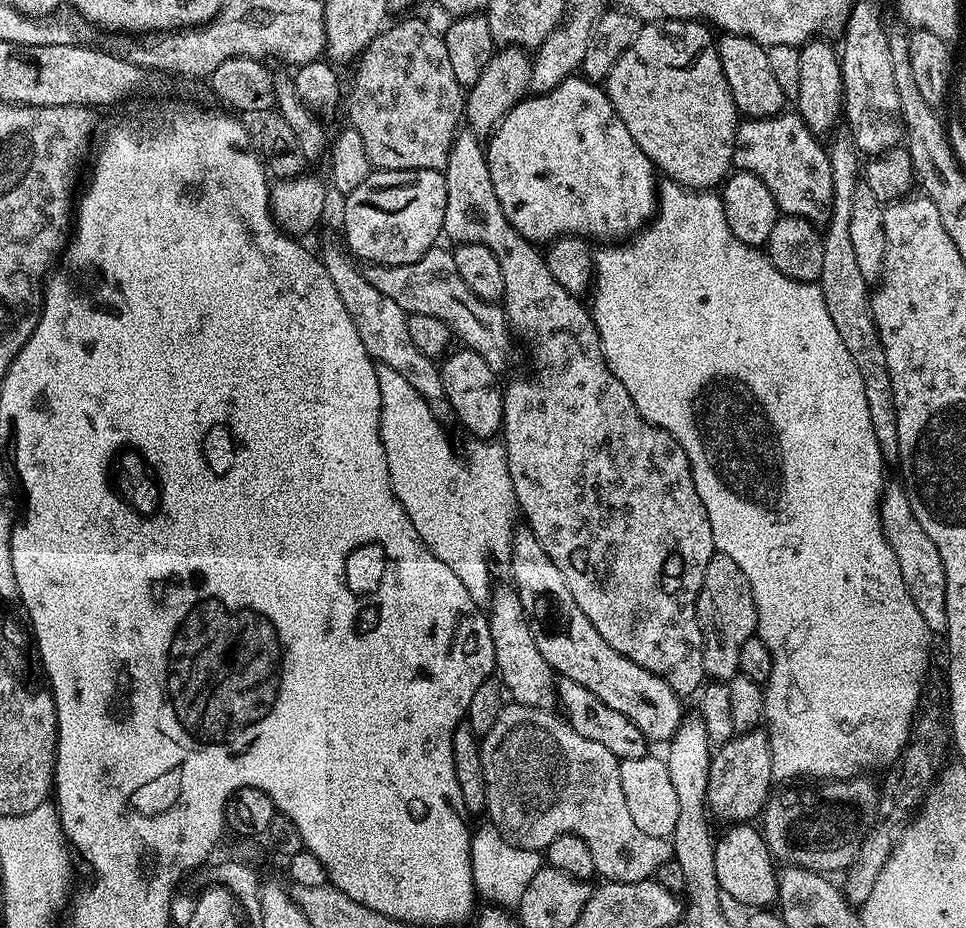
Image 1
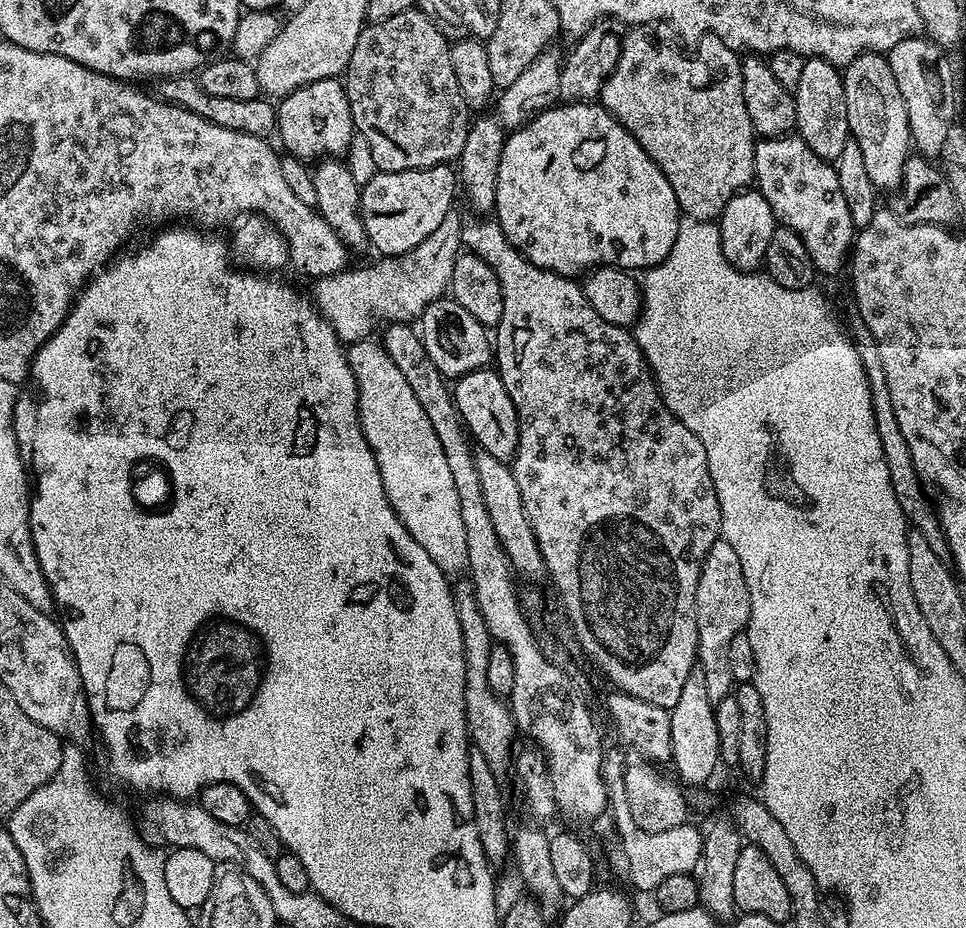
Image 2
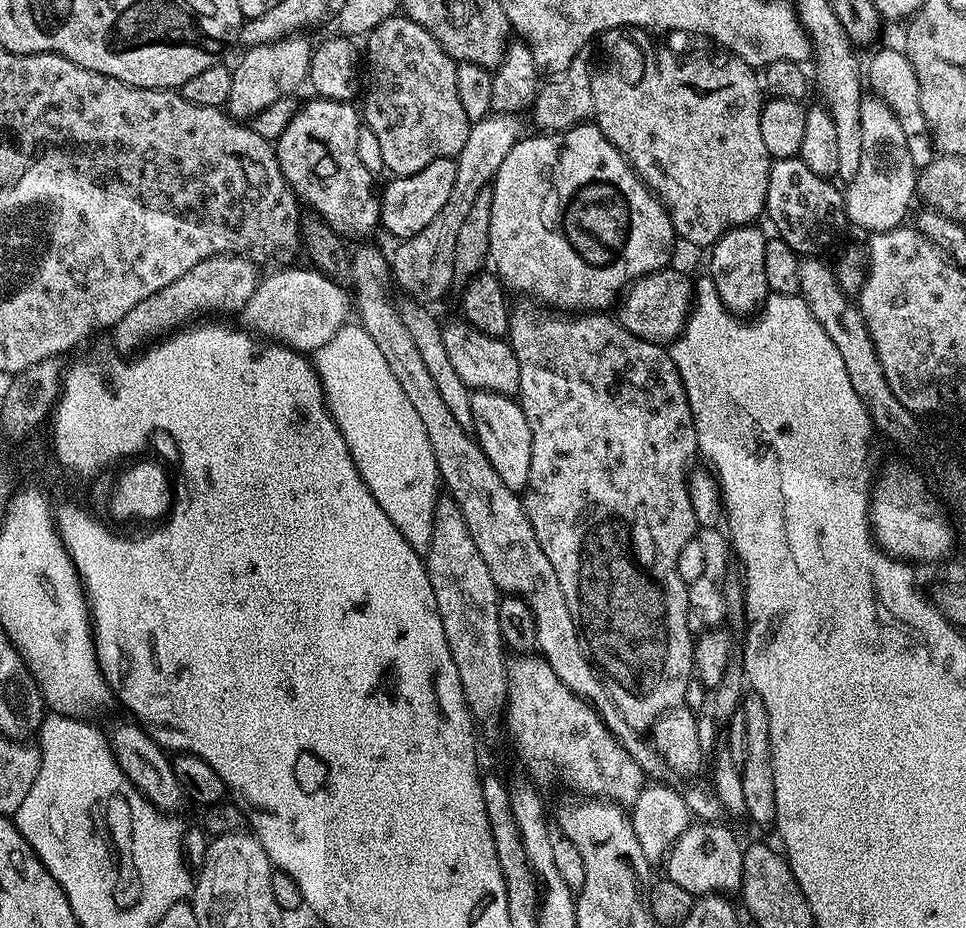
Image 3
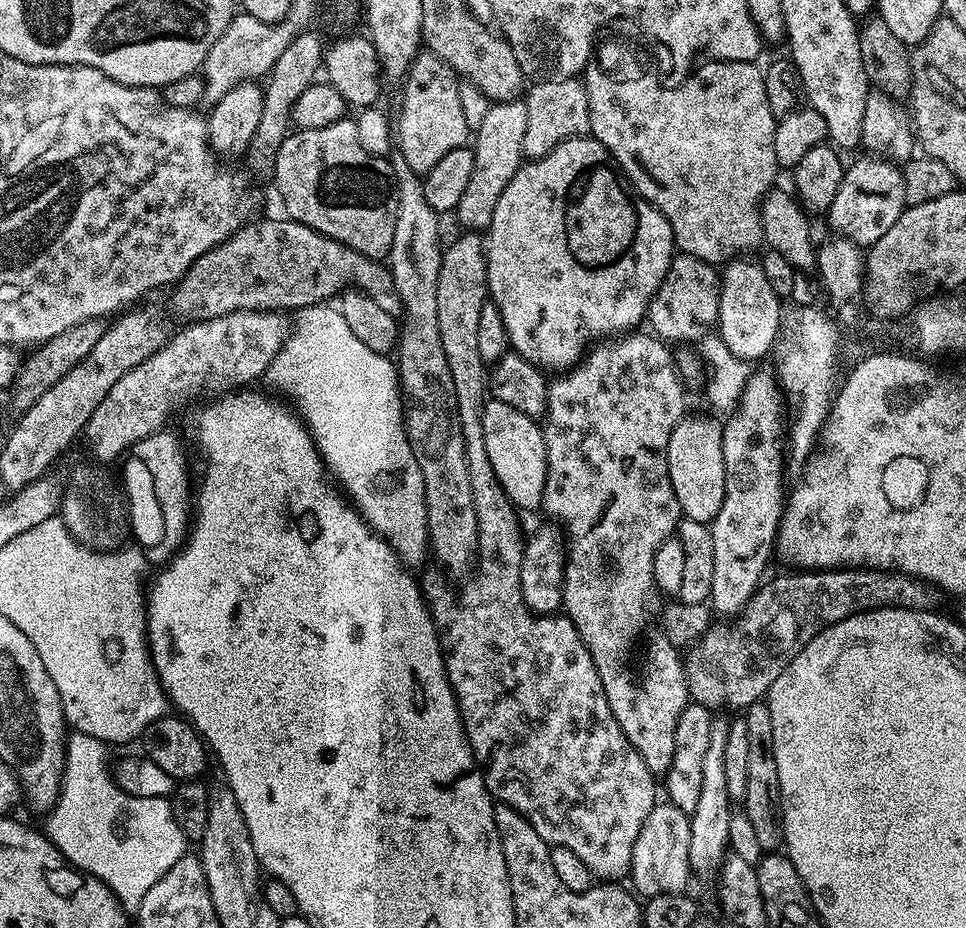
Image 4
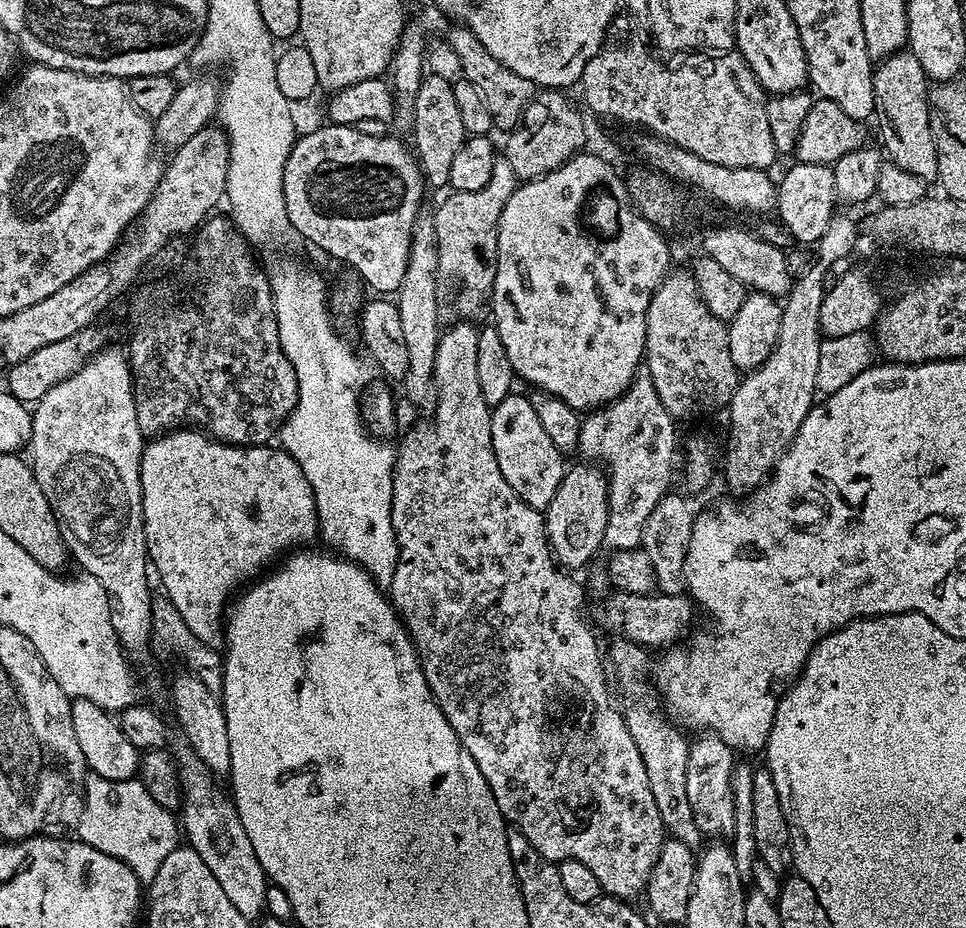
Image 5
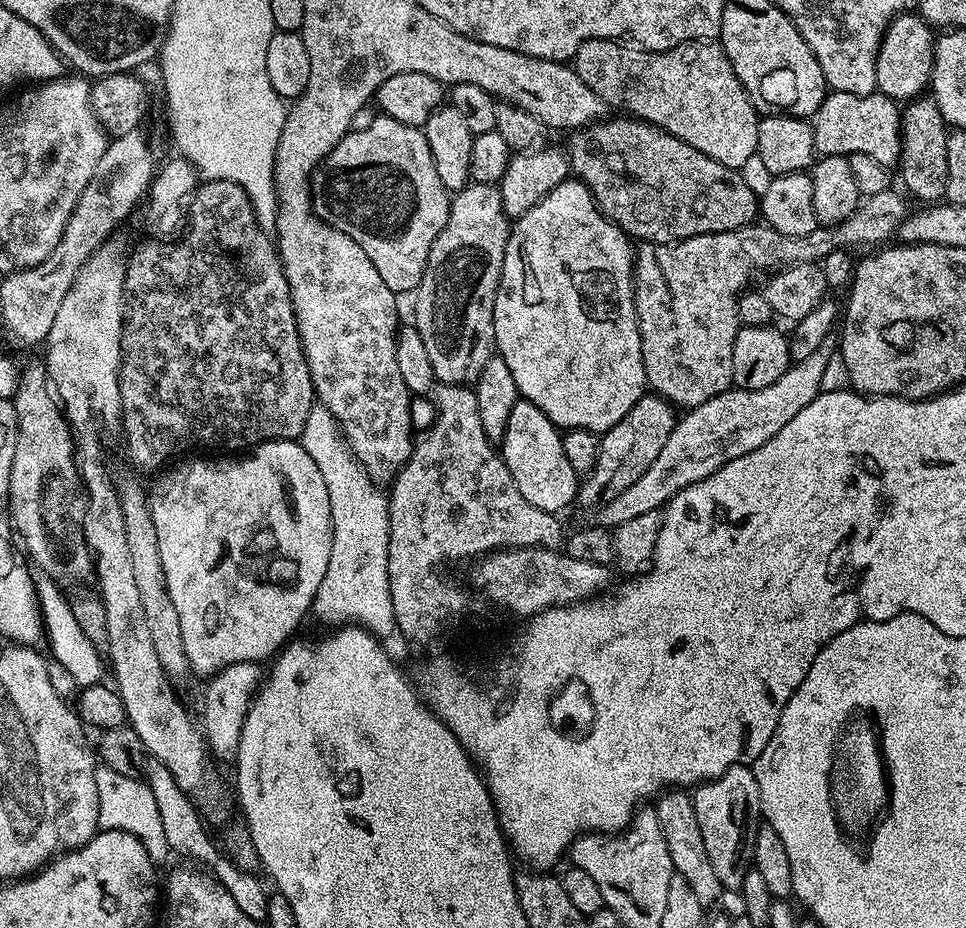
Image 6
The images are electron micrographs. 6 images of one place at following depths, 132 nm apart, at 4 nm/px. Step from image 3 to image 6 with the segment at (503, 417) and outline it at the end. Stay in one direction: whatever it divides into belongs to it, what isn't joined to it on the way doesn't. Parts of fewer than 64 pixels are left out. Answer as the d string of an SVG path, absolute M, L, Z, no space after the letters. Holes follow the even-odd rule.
M523 398L516 401L514 410L510 410L510 418L506 418L502 455L522 498L526 498L530 506L538 506L538 510L553 514L560 514L563 508L570 507L578 496L578 474L574 466L570 466L566 450L562 450L563 441L561 429L550 422L534 402Z

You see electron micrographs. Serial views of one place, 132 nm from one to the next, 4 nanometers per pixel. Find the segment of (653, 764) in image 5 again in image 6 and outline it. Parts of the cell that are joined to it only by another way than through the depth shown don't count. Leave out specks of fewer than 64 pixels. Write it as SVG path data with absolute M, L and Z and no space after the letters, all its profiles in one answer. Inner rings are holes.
M665 790L660 793L654 807L658 822L662 822L662 834L666 838L666 847L670 850L673 873L686 878L700 905L706 910L711 909L711 904L722 895L722 889L718 873L706 855L706 842L702 842L702 830L698 826L698 814L694 814L691 795L684 790Z

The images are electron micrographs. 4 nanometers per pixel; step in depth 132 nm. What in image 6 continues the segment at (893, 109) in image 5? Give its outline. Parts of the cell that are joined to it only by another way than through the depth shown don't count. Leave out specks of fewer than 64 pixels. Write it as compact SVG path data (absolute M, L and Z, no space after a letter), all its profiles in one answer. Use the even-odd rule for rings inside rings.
M920 96L909 101L901 111L900 121L900 163L898 172L902 174L902 180L907 190L924 204L934 204L941 201L946 195L946 182L949 181L949 166L947 165L946 142L948 141L948 125L941 116L937 104L930 96Z

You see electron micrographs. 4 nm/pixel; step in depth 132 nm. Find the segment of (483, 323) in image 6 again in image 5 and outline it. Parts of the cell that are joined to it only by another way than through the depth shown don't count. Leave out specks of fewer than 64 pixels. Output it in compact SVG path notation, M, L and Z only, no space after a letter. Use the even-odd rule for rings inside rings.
M498 158L490 182L482 190L452 192L434 212L437 266L436 298L441 317L448 322L472 322L480 311L489 307L496 277L498 226L510 194L518 186L510 162Z

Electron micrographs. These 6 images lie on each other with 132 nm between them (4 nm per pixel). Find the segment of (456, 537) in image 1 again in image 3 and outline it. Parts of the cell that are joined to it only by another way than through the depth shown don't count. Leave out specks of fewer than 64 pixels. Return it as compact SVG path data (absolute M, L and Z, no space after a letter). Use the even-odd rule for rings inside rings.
M349 322L326 342L314 354L316 373L320 376L320 385L324 391L324 401L328 404L328 413L336 421L342 438L346 438L346 446L354 458L354 466L358 466L358 474L362 482L374 494L374 502L386 510L386 518L398 526L402 538L410 542L417 550L427 549L432 542L432 523L436 517L436 484L441 483L440 471L434 462L434 450L430 450L430 438L426 438L426 429L422 427L422 418L410 406L402 386L394 379L390 366L386 366L386 358L378 351L378 345L366 334L359 323Z

